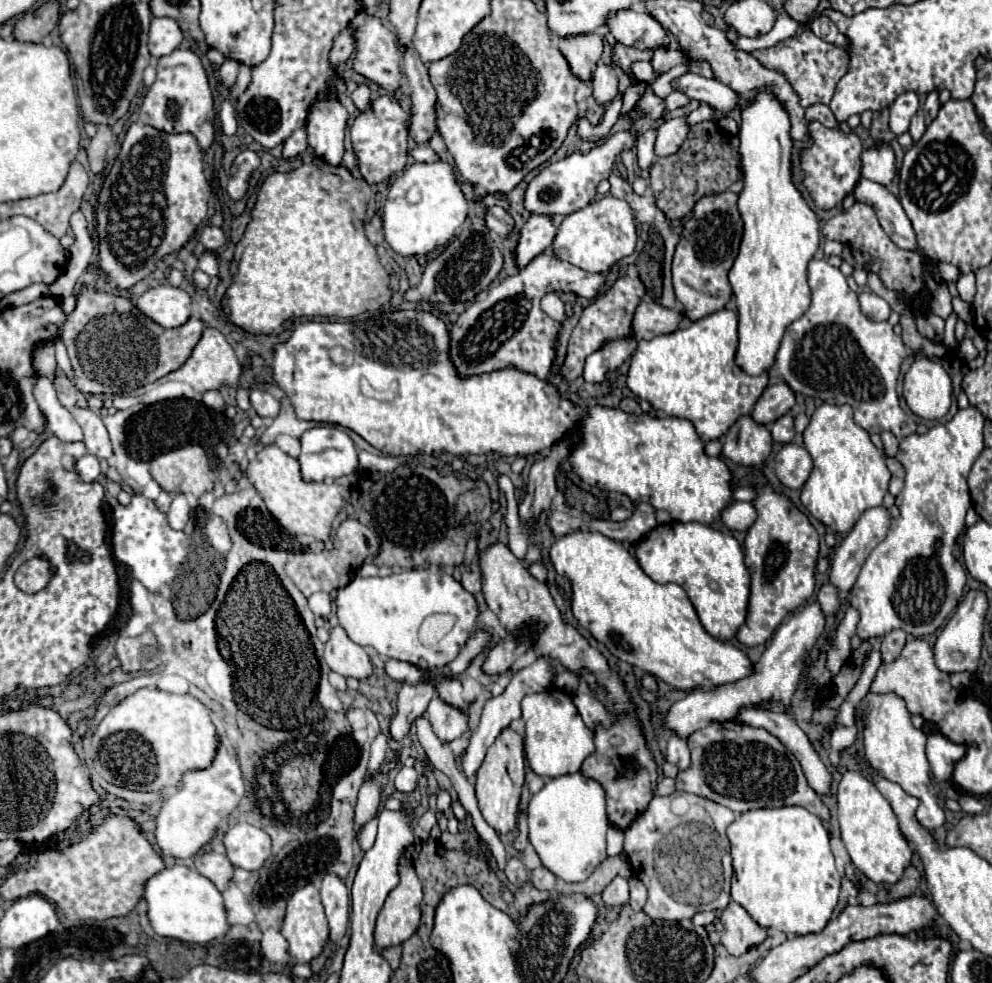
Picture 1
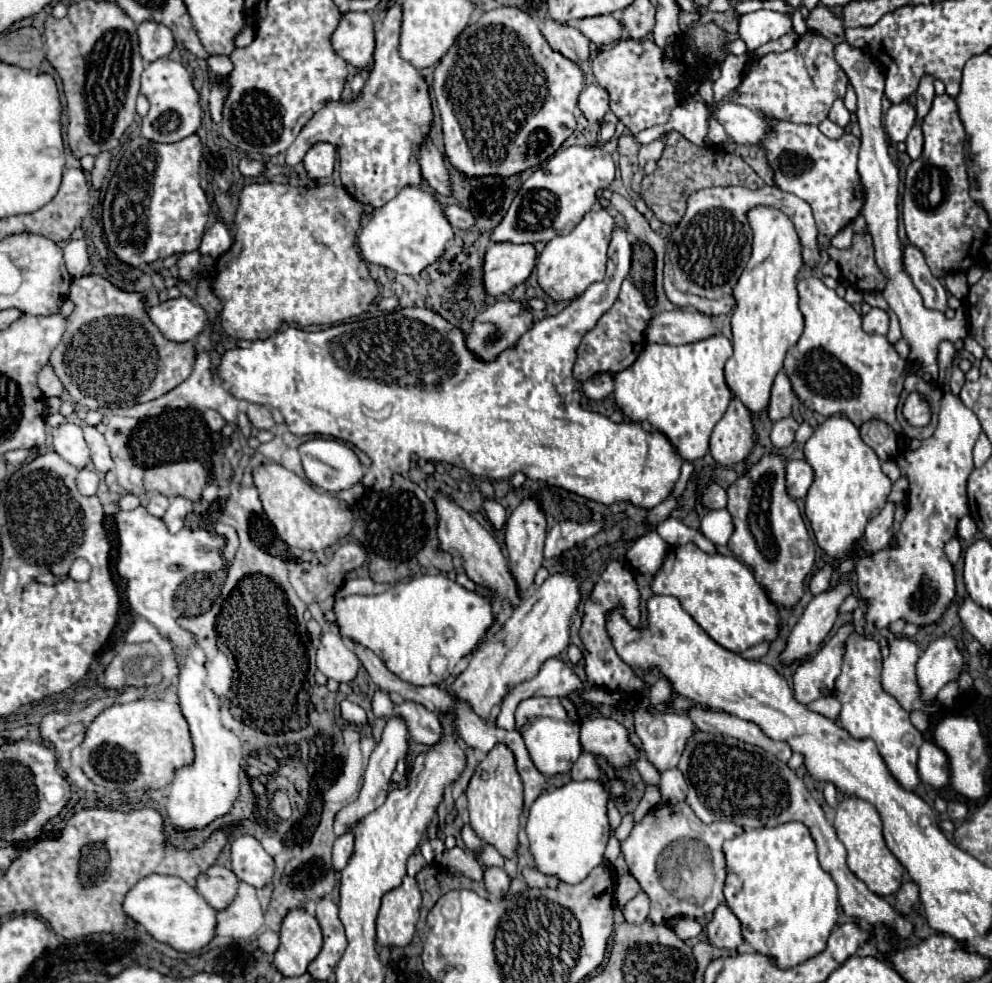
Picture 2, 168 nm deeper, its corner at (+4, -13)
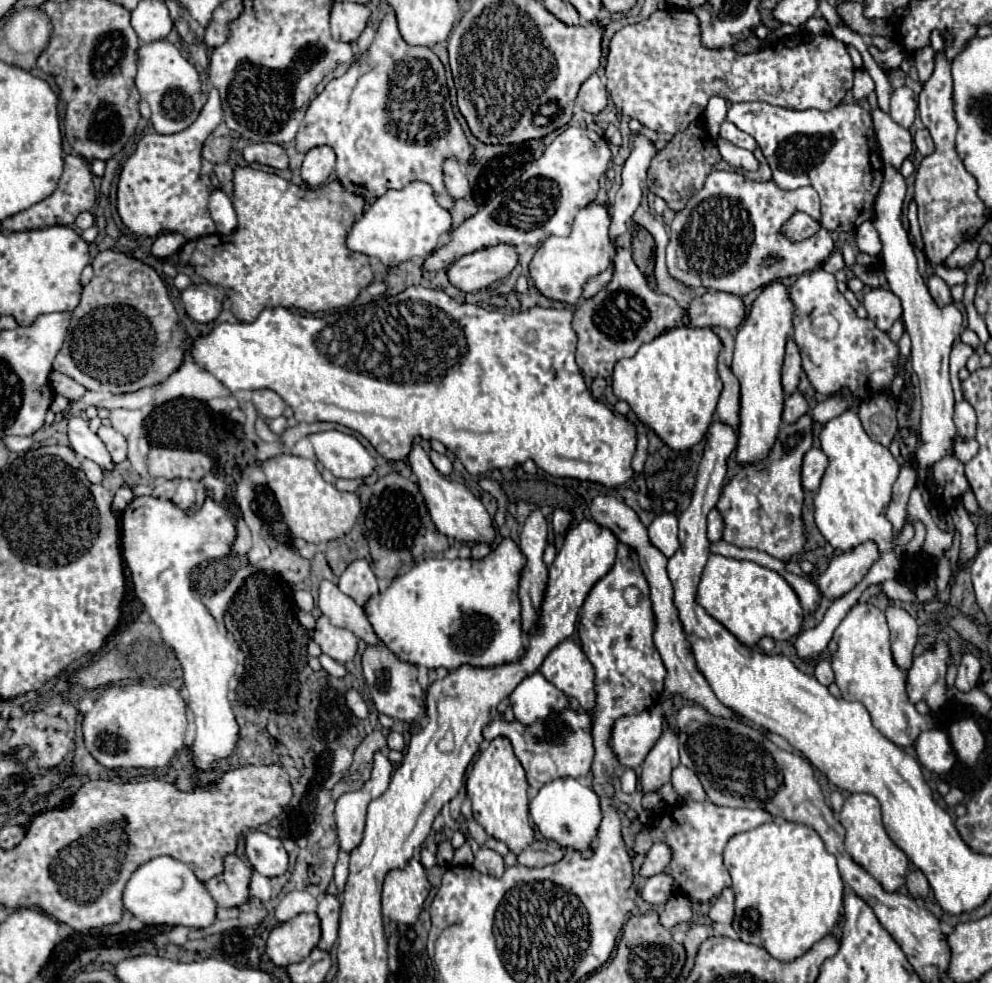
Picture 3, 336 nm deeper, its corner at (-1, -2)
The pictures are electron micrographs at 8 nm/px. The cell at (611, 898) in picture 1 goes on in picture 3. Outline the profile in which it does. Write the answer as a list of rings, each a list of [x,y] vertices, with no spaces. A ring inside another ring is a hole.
[[[655,842],[645,856],[645,862],[641,866],[641,876],[649,878],[653,874],[663,872],[663,868],[671,862],[671,858],[673,858],[673,850],[665,842]]]

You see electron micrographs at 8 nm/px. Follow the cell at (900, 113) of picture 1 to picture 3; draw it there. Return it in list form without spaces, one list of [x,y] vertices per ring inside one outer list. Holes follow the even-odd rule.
[[[901,86],[901,88],[893,90],[891,102],[889,102],[889,114],[899,126],[911,128],[915,114],[917,114],[917,100],[915,100],[915,94],[911,88]]]

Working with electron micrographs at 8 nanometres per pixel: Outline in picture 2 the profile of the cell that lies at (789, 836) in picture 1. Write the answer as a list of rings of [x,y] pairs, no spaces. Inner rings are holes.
[[[804,823],[748,829],[724,841],[726,905],[742,923],[744,939],[776,959],[778,967],[798,965],[824,951],[838,919],[838,895],[832,877],[820,867],[816,843]]]

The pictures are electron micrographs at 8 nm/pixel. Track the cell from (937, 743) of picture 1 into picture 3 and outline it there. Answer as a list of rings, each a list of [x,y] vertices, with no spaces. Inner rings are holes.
[[[937,728],[919,734],[919,738],[915,740],[915,752],[919,764],[937,774],[949,772],[957,760],[947,732]]]

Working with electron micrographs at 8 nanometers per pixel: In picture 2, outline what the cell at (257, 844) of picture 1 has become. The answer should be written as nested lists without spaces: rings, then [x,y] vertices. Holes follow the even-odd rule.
[[[238,835],[230,847],[234,875],[252,885],[264,887],[274,875],[274,861],[252,835]]]

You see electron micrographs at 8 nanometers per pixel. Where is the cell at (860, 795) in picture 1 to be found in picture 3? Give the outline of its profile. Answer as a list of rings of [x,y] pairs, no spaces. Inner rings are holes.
[[[851,794],[843,804],[839,822],[845,828],[845,850],[861,868],[865,868],[883,886],[885,892],[895,892],[899,886],[905,884],[909,860],[905,852],[899,846],[895,846],[887,836],[881,822],[879,802],[871,794]]]

